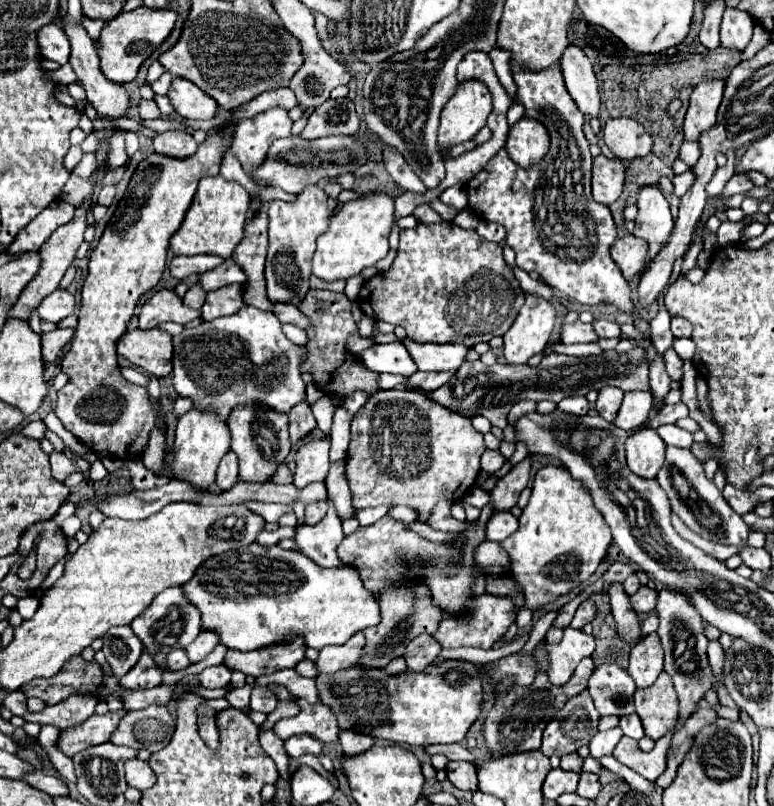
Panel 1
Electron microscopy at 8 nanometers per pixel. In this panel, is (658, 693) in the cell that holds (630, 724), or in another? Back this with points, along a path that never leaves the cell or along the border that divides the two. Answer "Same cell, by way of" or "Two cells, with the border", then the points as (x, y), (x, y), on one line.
Two cells, with the border (635, 712), (639, 715), (639, 718), (641, 719), (645, 735)

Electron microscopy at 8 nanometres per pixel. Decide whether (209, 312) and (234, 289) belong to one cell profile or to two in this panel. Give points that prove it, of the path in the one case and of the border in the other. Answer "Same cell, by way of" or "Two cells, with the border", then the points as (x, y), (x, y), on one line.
Same cell, by way of (216, 306)

